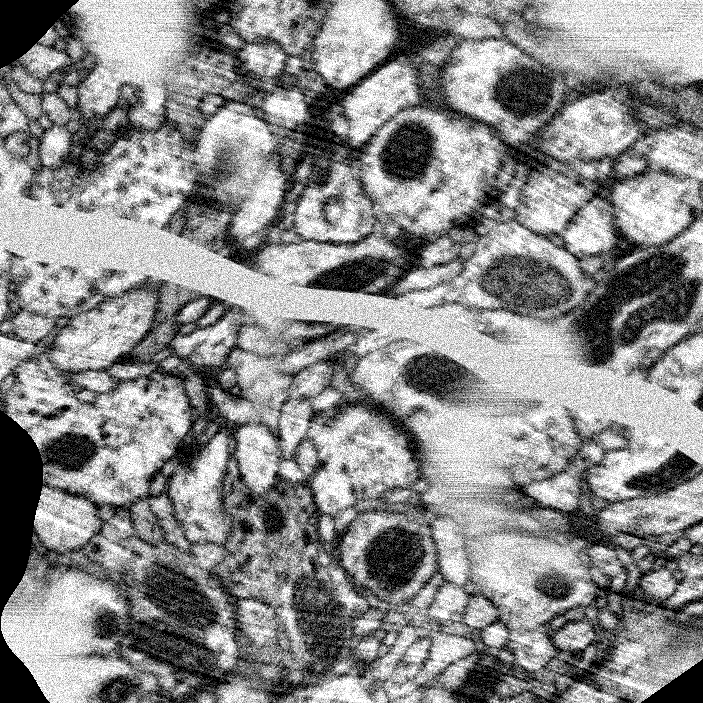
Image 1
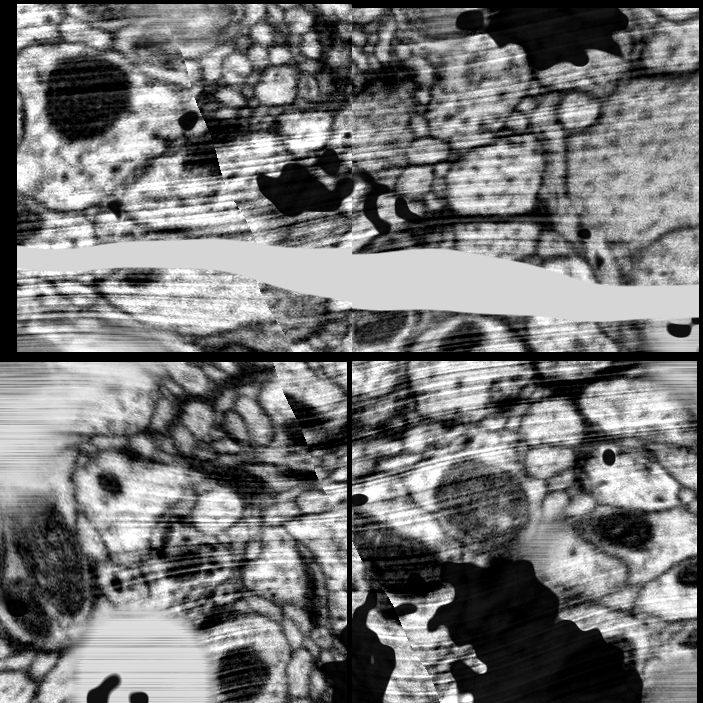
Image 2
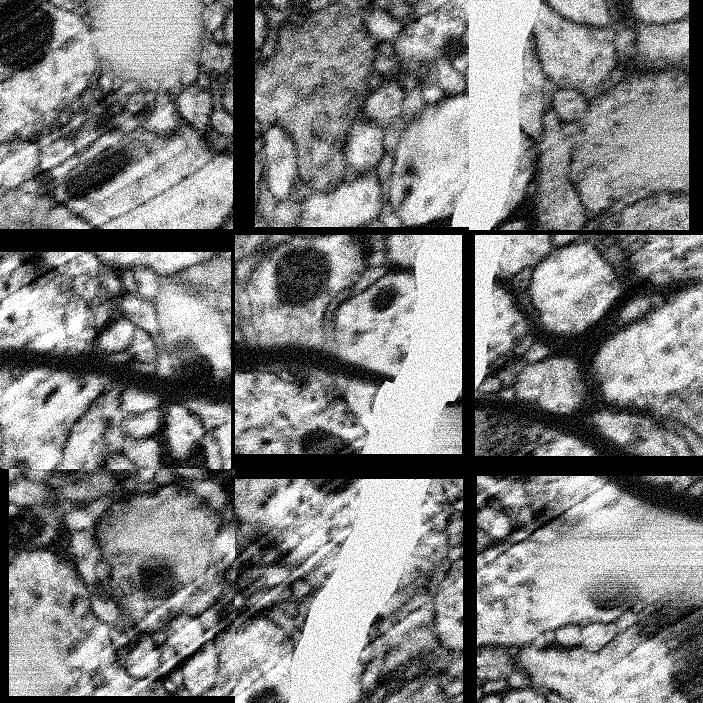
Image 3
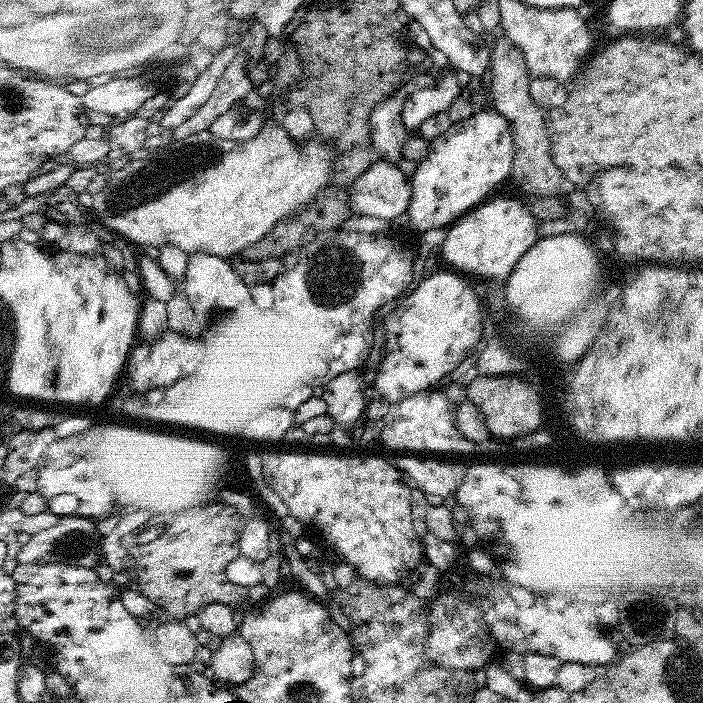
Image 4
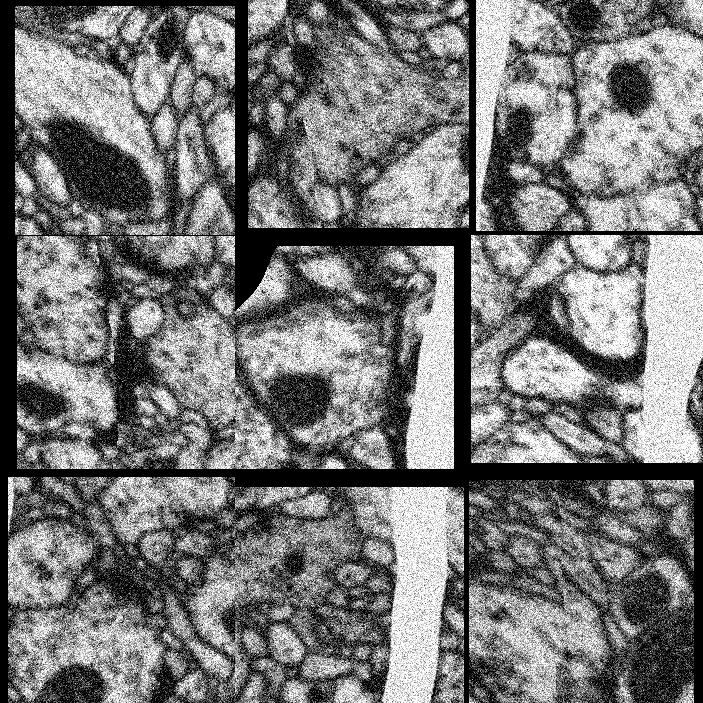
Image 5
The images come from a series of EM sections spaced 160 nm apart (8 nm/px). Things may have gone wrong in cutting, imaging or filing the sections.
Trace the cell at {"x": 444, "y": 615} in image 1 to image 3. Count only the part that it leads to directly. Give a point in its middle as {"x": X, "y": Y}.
{"x": 186, "y": 636}

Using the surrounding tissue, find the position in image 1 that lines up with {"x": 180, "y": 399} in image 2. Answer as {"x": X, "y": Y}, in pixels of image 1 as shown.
{"x": 185, "y": 368}

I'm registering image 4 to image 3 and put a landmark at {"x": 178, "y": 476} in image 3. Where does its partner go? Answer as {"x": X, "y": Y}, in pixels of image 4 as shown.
{"x": 211, "y": 503}

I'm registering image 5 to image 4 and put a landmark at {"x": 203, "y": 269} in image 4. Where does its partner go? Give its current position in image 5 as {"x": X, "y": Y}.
{"x": 154, "y": 73}

